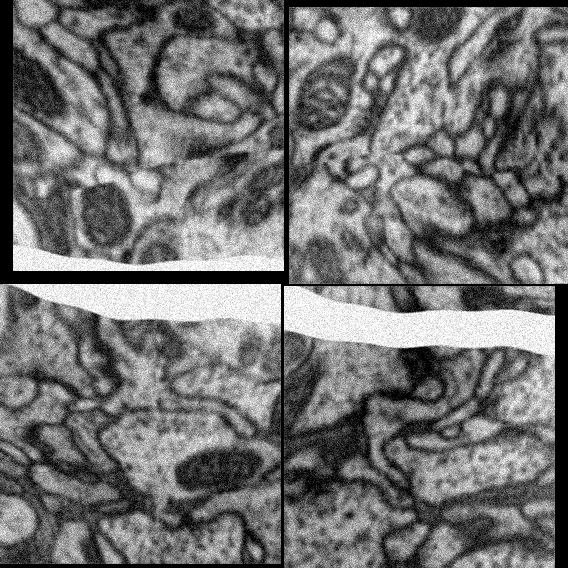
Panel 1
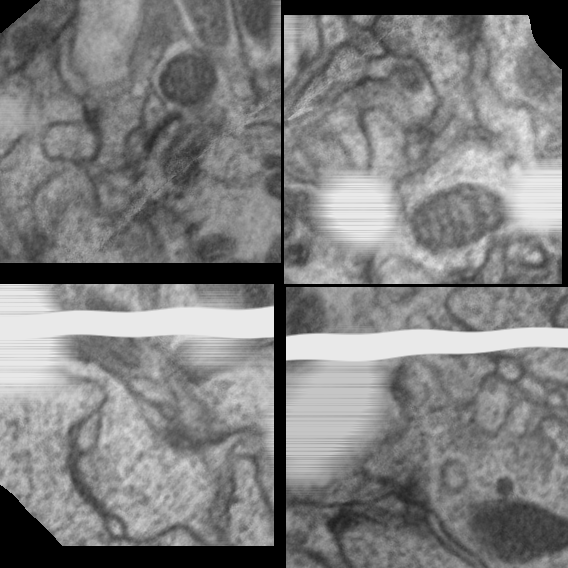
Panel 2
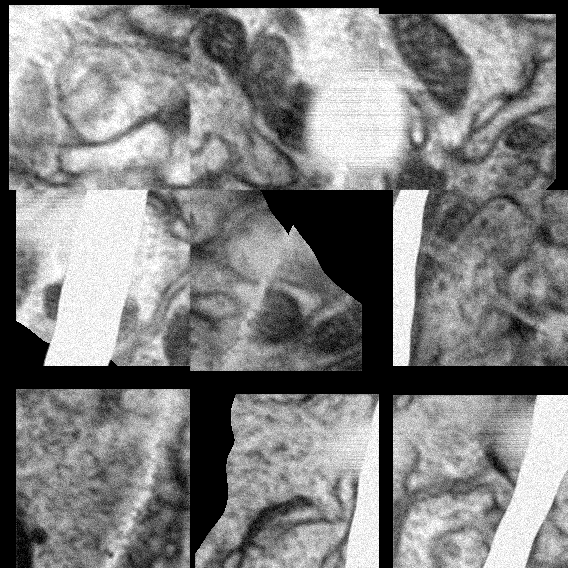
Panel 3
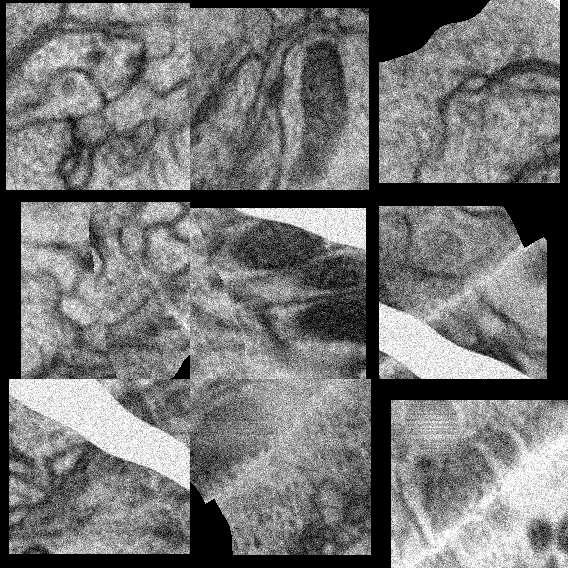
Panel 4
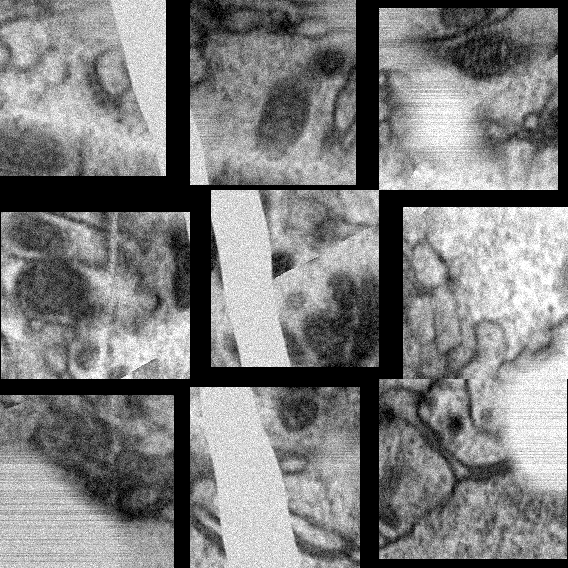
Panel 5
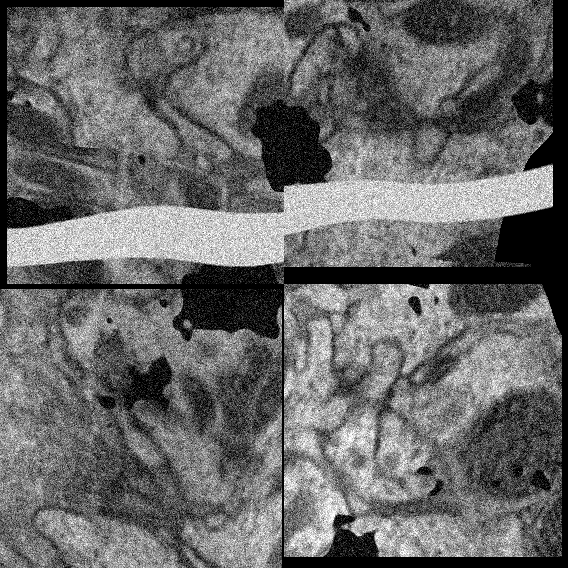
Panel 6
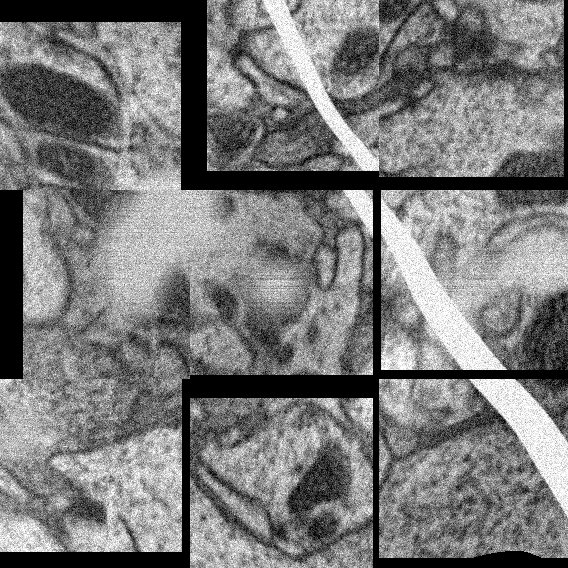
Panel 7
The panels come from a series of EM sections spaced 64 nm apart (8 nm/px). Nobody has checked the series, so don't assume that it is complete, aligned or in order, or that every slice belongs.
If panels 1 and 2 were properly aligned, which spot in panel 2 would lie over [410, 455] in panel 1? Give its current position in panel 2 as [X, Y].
[249, 486]

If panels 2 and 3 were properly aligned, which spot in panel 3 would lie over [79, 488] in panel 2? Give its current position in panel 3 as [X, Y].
[258, 518]

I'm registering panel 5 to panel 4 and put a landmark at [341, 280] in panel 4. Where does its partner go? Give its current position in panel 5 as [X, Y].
[28, 222]

